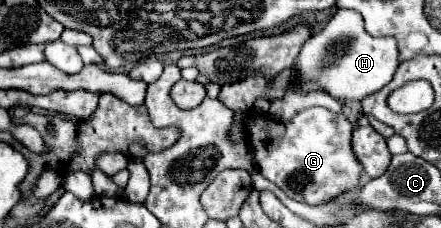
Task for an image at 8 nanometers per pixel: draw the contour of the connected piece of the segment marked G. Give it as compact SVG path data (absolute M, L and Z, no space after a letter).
M325 107L303 109L293 119L287 119L287 121L275 121L271 117L261 119L261 115L253 115L253 117L247 117L245 129L247 129L247 139L263 141L263 149L253 151L255 161L261 169L261 175L267 177L269 181L273 181L281 191L287 193L287 197L291 197L295 201L305 201L309 205L319 205L319 203L325 203L329 199L339 197L345 191L355 189L357 183L359 183L361 165L357 163L357 159L351 151L351 131L353 131L353 127L345 117L341 117L335 123L333 113L327 111Z

